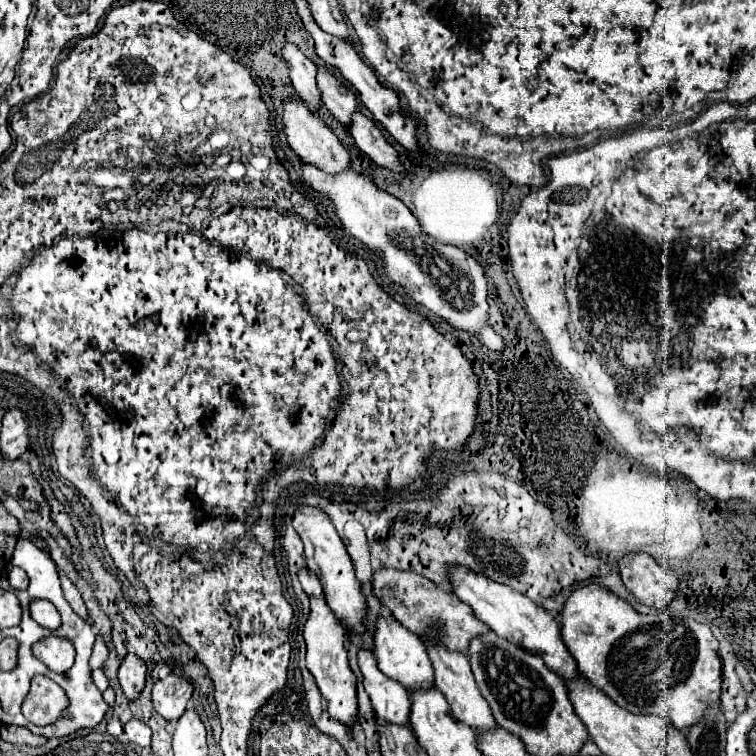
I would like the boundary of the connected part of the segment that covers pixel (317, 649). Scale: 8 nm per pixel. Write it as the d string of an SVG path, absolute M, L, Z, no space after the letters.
M305 568L305 570L299 572L299 582L311 598L311 614L309 614L309 620L305 622L305 630L303 630L303 638L305 638L305 644L307 644L307 668L313 674L321 694L327 702L329 716L343 722L343 726L347 726L347 730L349 730L349 736L355 736L355 730L359 728L357 678L355 678L353 670L349 668L347 650L345 650L345 630L339 624L339 620L331 614L329 606L325 604L319 578L313 576Z

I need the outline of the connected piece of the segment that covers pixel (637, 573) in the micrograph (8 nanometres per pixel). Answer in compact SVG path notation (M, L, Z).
M629 554L619 562L623 586L639 604L649 608L666 608L675 598L677 576L665 564L655 564L647 554Z

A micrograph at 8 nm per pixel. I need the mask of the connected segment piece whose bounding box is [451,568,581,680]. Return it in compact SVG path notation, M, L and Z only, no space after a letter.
M451 568L451 582L453 582L453 594L465 604L471 604L475 616L483 620L497 636L507 638L509 642L521 646L527 652L535 652L539 658L543 658L545 666L563 680L573 680L581 676L575 658L563 644L559 622L545 608L539 608L527 596L511 590L509 586L491 582L489 578L483 578L481 574L475 574L471 570Z

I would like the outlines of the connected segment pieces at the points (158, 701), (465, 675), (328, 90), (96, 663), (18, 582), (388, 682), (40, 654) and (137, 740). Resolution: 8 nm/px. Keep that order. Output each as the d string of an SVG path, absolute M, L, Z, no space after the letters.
M169 674L153 686L153 710L169 722L177 722L193 696L193 684L187 678Z
M427 642L427 652L429 652L429 658L431 658L433 668L435 668L435 688L445 694L449 708L451 708L451 714L459 722L473 728L477 734L495 730L497 722L491 714L491 708L487 706L487 700L481 696L481 692L475 684L475 678L473 678L471 666L469 666L469 658L465 654L459 654L459 652L447 652L447 648L443 648L441 644L435 644L435 642Z
M327 66L317 68L317 88L321 92L323 106L335 116L335 120L349 126L349 118L357 108L355 92L341 86L341 82L333 76Z
M97 636L95 646L93 646L93 654L91 654L91 660L89 660L89 666L91 666L93 670L95 670L95 668L101 668L103 662L105 662L105 658L107 658L107 646L105 646L105 642Z
M11 568L11 572L9 572L9 584L15 590L25 590L29 586L29 578L27 578L27 574L21 568Z
M359 652L359 668L363 672L363 686L373 704L375 716L381 724L399 724L409 726L411 700L403 686L397 686L395 680L387 678L379 668L371 652Z
M61 636L43 638L33 645L32 652L53 672L65 672L75 662L73 642L69 638L61 638Z
M133 718L133 720L129 720L123 726L123 730L125 730L125 736L127 736L127 740L131 744L141 746L141 748L145 748L145 746L151 744L151 730L149 730L149 726L145 722L139 722L139 720Z

